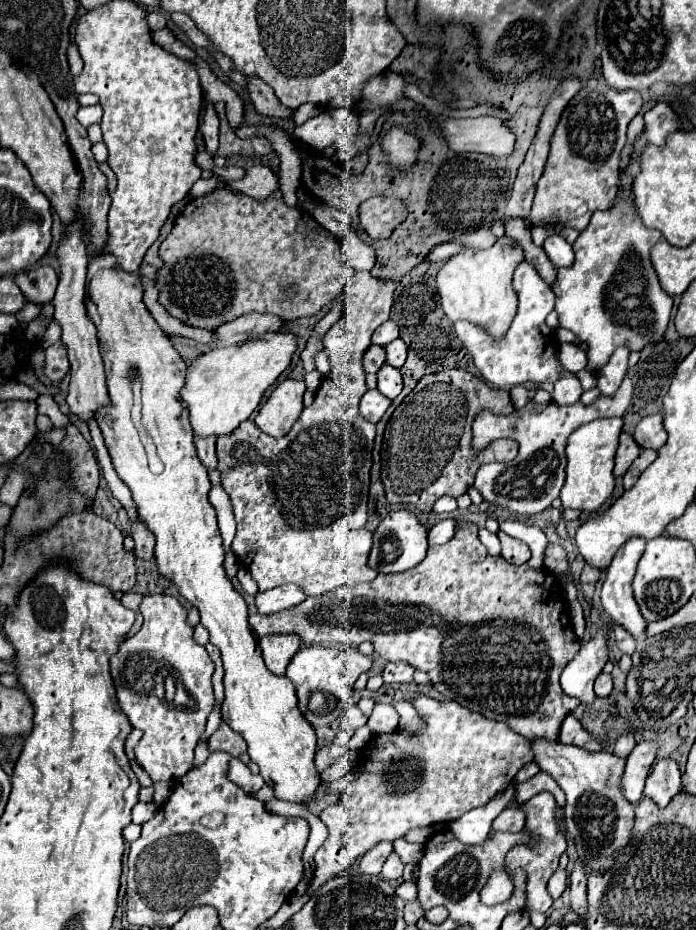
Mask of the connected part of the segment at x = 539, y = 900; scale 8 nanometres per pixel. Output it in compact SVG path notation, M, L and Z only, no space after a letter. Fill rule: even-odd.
M542 792L537 794L527 801L525 805L521 805L521 809L525 811L527 815L527 823L525 823L525 829L531 831L533 835L537 835L537 845L533 847L513 847L513 851L509 851L507 855L507 869L513 871L517 867L523 867L527 871L527 911L541 911L541 913L547 913L553 905L553 899L551 895L547 893L547 881L549 877L553 875L553 871L559 867L559 857L561 853L567 849L567 841L563 837L563 833L559 831L559 825L555 821L555 809L557 809L557 803L555 798L548 792Z

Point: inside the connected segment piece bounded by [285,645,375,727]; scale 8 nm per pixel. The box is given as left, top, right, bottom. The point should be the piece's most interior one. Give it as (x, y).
(332, 671)

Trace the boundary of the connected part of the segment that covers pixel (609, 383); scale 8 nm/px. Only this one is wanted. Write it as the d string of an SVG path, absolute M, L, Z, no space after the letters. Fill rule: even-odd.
M619 347L609 357L609 363L601 367L599 377L597 377L597 389L601 391L601 395L613 395L617 391L617 387L621 385L621 379L627 373L629 353L631 353L629 347Z

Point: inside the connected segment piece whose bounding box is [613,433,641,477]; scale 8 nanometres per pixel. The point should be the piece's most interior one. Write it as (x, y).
(627, 453)

